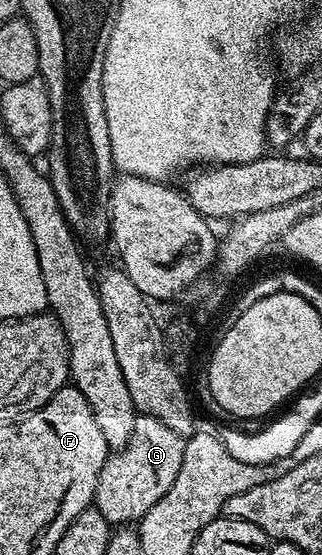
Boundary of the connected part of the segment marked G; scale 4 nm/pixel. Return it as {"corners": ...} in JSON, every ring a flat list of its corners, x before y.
{"corners":[[139,414,133,424,133,436,129,436,125,448,108,453,97,476,93,509,101,512,115,528,138,523,172,488,182,468,184,441,184,435,165,428,165,424,153,416]]}

